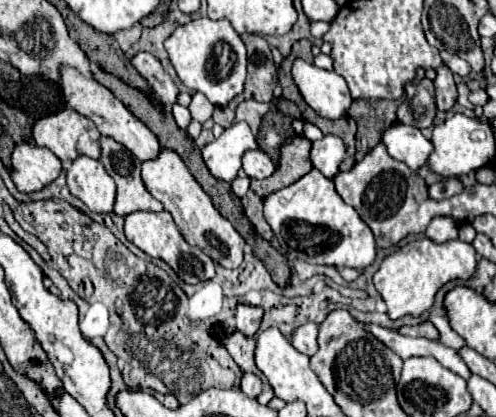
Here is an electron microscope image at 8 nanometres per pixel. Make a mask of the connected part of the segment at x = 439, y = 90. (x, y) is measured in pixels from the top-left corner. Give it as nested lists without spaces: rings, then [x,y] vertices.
[[[441,64],[435,72],[437,72],[437,78],[433,80],[433,86],[435,86],[435,96],[437,96],[437,108],[449,110],[457,98],[453,72],[445,64]]]

